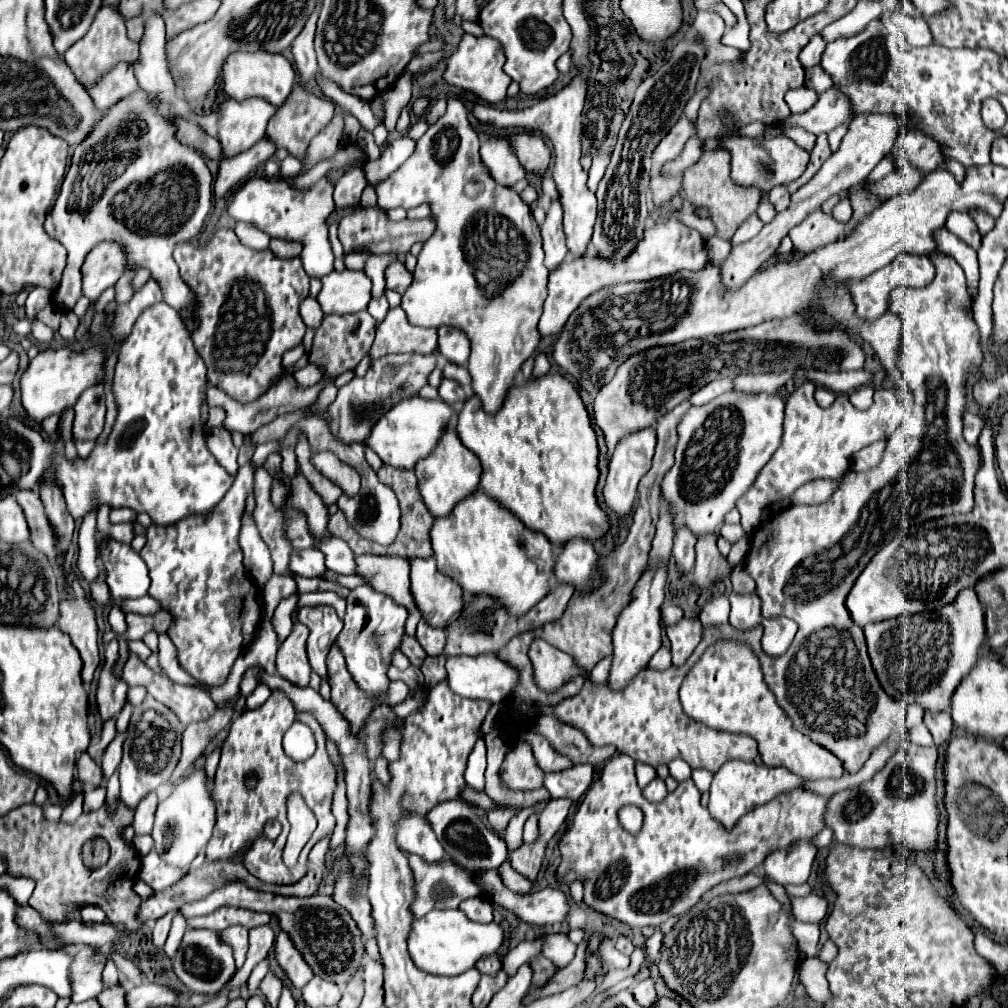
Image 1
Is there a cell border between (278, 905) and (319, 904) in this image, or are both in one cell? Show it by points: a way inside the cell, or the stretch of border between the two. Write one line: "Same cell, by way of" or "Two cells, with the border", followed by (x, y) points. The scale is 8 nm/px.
Same cell, by way of (299, 902)

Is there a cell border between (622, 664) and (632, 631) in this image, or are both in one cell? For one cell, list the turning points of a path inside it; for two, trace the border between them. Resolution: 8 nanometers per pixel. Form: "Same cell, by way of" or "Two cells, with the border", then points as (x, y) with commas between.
Same cell, by way of (625, 662)

